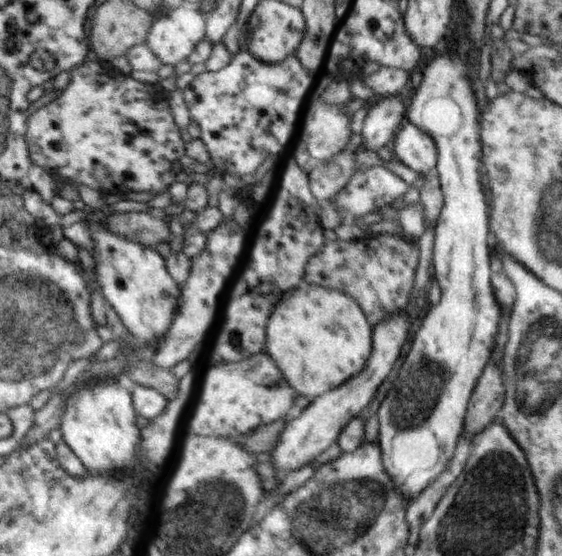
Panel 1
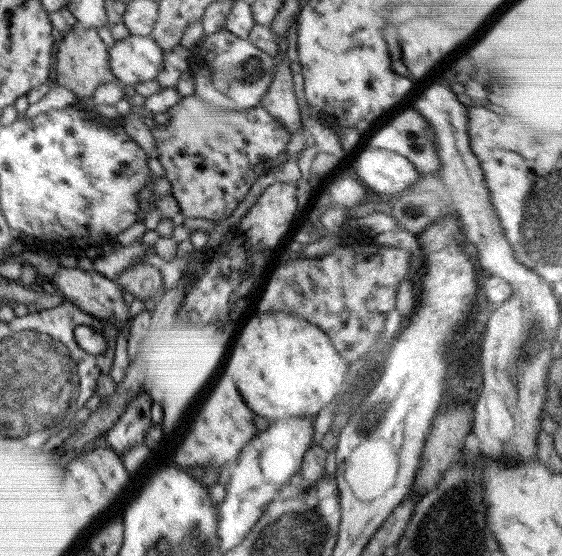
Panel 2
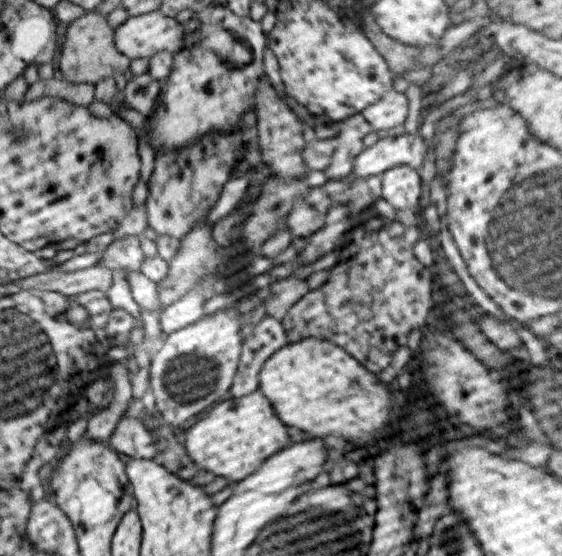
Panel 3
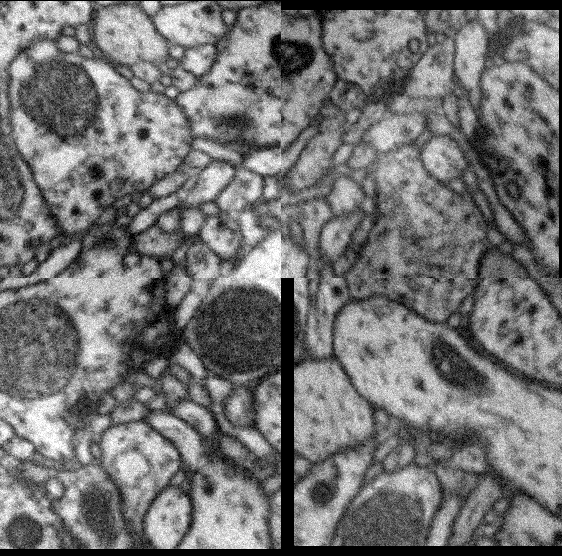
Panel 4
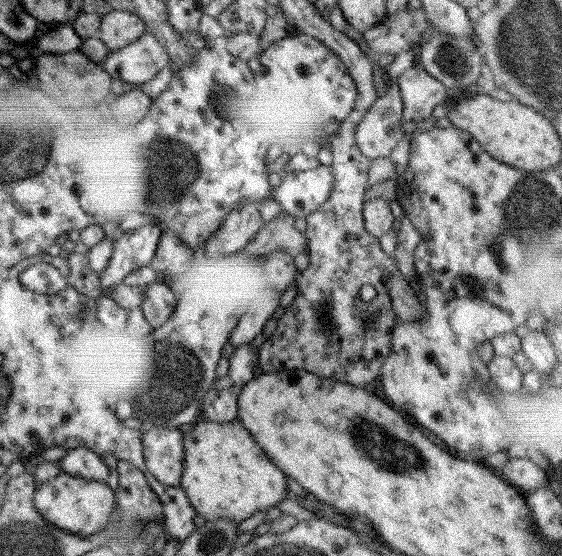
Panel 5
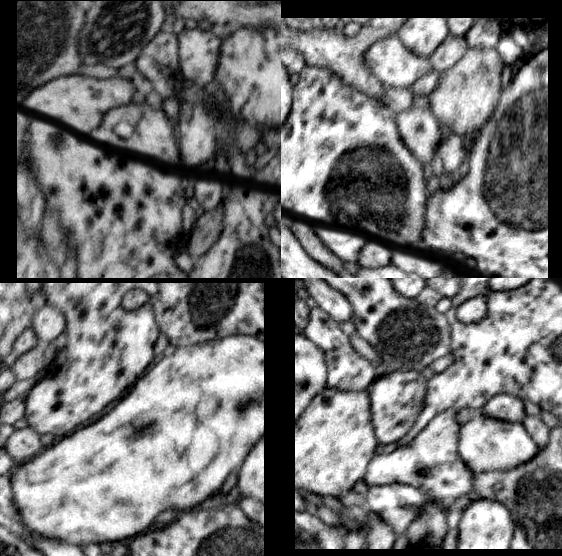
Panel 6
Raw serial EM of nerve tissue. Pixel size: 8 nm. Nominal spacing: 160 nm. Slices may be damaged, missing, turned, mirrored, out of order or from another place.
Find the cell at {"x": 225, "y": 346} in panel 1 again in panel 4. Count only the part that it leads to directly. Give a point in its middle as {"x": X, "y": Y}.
{"x": 319, "y": 338}

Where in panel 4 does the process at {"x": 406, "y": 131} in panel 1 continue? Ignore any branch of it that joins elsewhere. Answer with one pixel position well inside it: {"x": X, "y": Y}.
{"x": 443, "y": 159}

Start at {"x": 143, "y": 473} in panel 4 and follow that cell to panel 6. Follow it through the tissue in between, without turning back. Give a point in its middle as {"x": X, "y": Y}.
{"x": 488, "y": 446}

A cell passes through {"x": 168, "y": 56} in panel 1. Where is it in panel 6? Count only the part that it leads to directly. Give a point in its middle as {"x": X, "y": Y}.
{"x": 387, "y": 58}

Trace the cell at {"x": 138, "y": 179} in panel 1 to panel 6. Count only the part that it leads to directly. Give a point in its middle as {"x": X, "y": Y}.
{"x": 522, "y": 222}

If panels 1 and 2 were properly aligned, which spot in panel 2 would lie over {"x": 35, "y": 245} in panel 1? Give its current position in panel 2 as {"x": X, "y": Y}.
{"x": 33, "y": 311}

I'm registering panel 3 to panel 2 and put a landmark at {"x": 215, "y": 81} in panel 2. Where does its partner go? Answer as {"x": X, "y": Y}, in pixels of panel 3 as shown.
{"x": 211, "y": 52}

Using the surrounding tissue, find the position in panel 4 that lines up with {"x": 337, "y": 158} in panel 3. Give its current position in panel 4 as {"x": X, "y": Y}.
{"x": 382, "y": 130}

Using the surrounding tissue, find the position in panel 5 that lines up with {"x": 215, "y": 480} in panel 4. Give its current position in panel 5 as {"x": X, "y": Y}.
{"x": 141, "y": 533}

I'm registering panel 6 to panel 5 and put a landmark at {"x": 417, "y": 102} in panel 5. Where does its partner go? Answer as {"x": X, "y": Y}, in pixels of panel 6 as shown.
{"x": 151, "y": 82}

